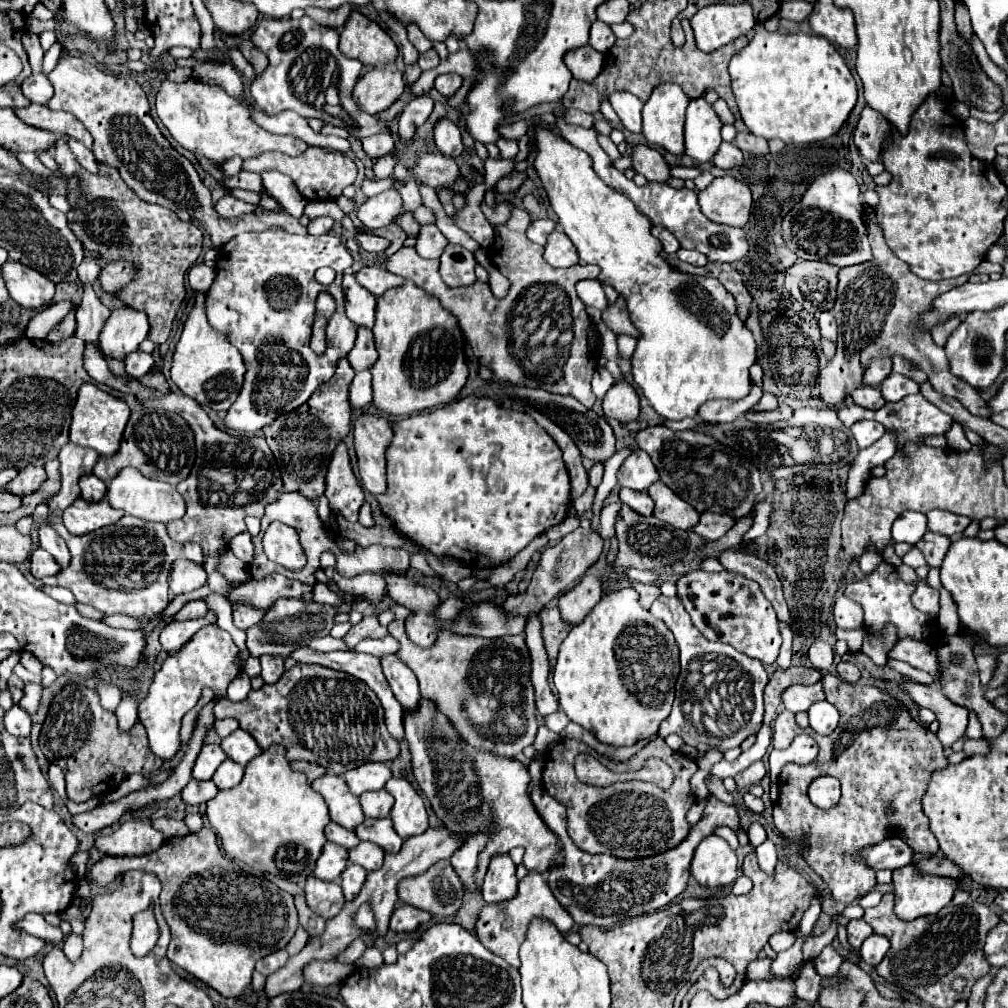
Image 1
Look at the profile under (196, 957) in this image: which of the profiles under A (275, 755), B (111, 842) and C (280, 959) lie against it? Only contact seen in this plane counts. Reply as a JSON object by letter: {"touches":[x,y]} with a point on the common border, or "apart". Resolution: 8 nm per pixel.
{"A":{"touches":[233,859]},"B":{"touches":[135,854]},"C":{"touches":[266,955]}}

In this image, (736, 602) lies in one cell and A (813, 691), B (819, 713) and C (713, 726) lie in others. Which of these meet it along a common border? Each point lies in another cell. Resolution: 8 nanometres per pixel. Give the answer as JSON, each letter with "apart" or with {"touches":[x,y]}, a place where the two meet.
{"A":"apart","B":"apart","C":{"touches":[713,640]}}

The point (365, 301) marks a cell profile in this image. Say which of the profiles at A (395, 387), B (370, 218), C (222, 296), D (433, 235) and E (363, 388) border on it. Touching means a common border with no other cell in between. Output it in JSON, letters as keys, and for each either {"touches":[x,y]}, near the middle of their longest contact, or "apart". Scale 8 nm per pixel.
{"A":{"touches":[375,313]},"B":"apart","C":{"touches":[344,303]},"D":"apart","E":"apart"}

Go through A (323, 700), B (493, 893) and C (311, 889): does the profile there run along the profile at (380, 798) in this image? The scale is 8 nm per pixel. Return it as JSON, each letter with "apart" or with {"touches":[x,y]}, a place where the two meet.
{"A":"apart","B":"apart","C":"apart"}

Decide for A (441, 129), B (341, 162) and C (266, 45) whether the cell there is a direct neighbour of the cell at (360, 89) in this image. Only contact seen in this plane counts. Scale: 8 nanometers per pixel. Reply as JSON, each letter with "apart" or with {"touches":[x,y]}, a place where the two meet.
{"A":"apart","B":"apart","C":{"touches":[352,91]}}

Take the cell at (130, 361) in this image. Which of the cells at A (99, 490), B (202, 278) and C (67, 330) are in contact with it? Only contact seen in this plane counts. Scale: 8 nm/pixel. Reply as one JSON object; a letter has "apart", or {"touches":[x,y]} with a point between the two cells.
{"A":"apart","B":"apart","C":"apart"}

